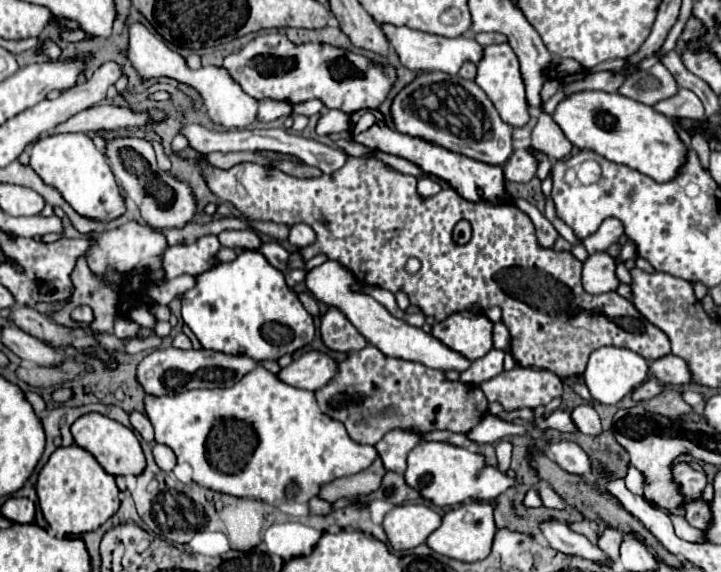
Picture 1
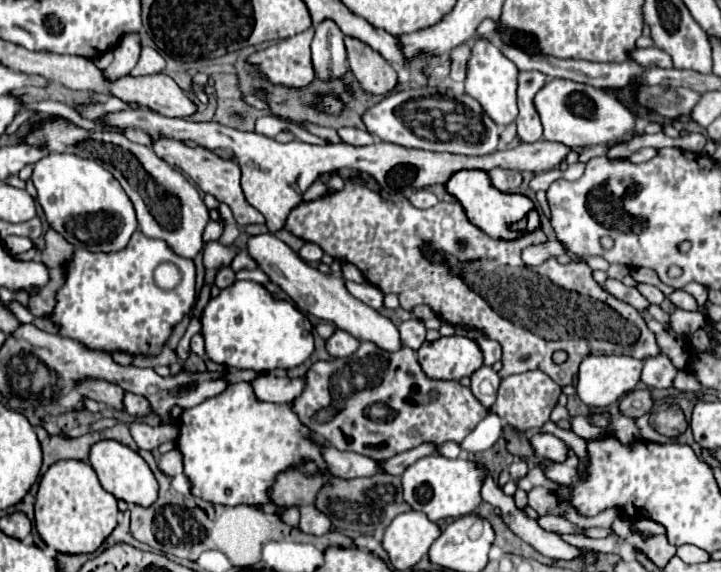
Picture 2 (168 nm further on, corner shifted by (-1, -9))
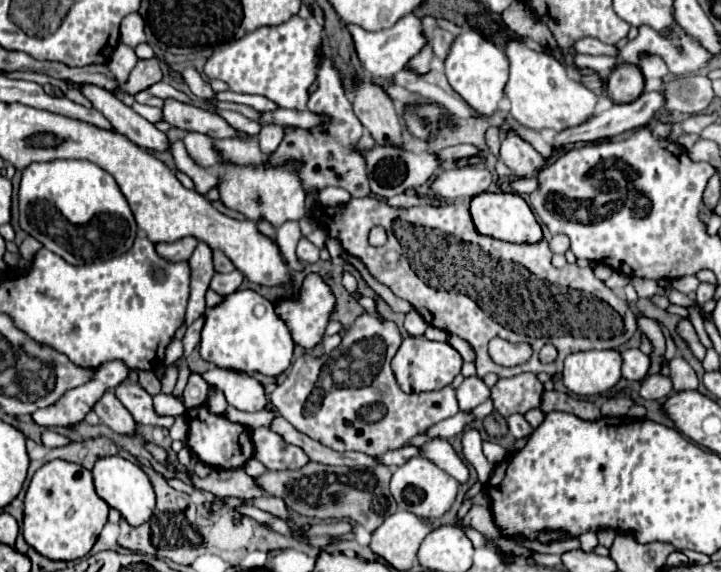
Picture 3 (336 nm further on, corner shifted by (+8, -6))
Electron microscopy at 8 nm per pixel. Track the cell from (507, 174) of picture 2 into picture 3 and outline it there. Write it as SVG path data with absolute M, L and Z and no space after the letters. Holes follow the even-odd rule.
M483 166L471 168L447 168L441 170L429 184L429 188L435 192L435 196L445 200L455 198L473 198L487 190L487 186L493 182L493 176Z

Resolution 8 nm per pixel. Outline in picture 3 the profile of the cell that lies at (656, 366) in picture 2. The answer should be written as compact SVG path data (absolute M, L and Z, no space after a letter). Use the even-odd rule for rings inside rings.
M629 348L629 350L623 350L621 356L623 356L621 376L625 380L637 382L647 376L647 370L649 370L649 356L647 354L643 354L639 348Z

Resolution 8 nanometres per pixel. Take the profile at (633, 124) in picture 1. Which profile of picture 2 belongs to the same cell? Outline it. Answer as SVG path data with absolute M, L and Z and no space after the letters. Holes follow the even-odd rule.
M568 79L548 81L534 97L534 105L544 125L546 141L562 143L566 147L594 147L594 145L626 145L642 133L636 129L636 115L622 105L614 95Z

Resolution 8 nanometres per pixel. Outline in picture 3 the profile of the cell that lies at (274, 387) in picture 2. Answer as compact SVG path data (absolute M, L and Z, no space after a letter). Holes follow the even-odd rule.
M211 368L211 370L205 370L201 376L209 386L223 392L227 402L235 406L237 410L257 412L257 410L263 410L269 400L263 390L263 384L251 378L249 374L231 372L223 368Z

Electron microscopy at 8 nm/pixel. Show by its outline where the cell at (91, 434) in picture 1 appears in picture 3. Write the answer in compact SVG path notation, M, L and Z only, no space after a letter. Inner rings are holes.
M121 456L101 458L95 462L93 478L95 478L95 490L99 498L103 498L111 508L115 508L131 526L141 526L149 522L149 518L153 516L153 508L155 508L155 492L153 492L151 480L137 464Z

